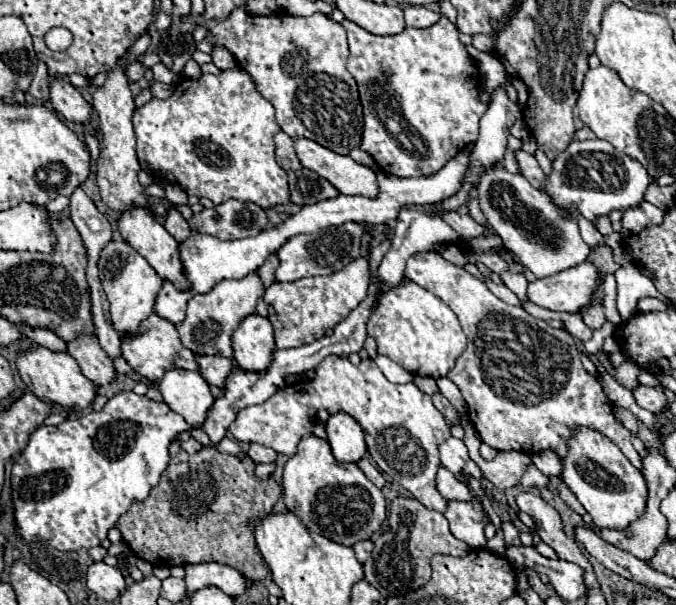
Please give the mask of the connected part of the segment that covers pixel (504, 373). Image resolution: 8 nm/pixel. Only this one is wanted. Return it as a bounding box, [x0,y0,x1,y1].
[404,251,640,469]

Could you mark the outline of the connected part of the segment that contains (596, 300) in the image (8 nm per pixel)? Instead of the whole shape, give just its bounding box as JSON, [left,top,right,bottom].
[578,289,606,329]

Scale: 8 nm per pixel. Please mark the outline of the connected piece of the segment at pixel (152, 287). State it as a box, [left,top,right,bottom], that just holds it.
[100,239,162,335]

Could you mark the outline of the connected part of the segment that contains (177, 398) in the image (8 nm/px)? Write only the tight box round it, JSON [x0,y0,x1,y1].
[158,369,214,427]

